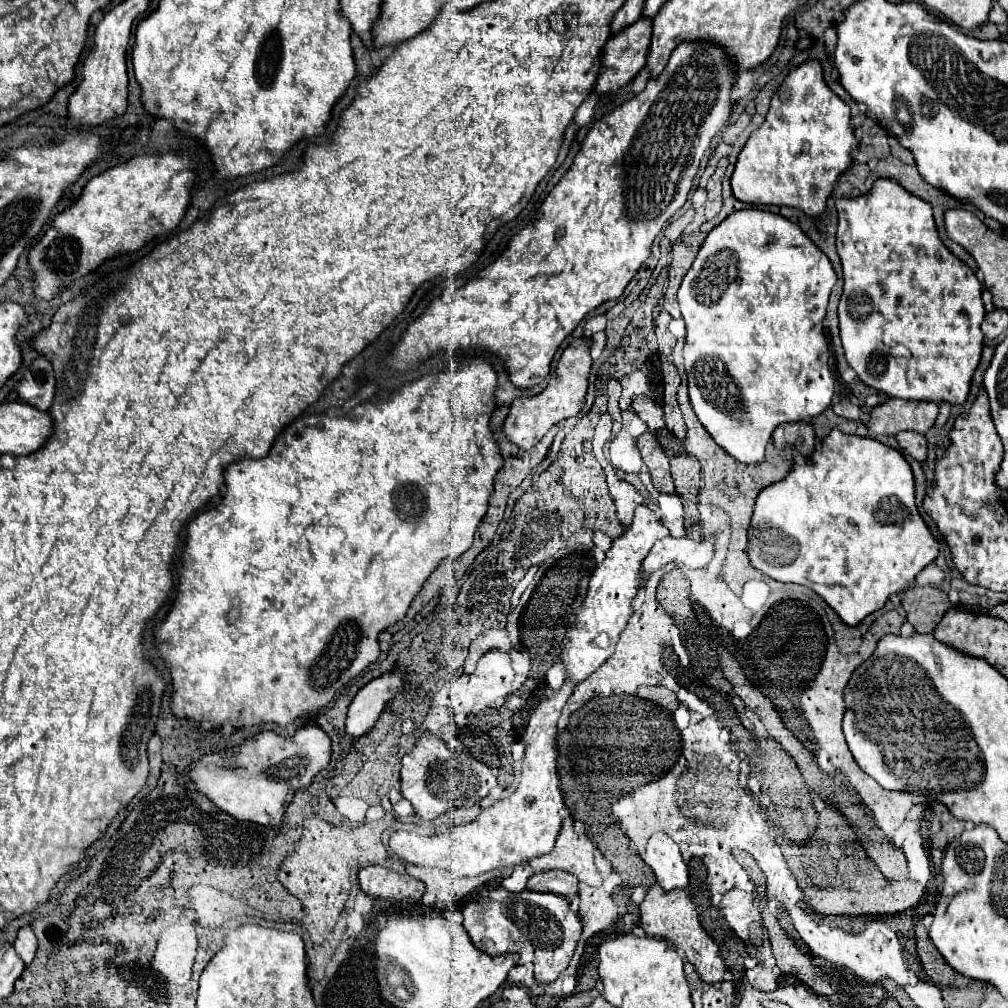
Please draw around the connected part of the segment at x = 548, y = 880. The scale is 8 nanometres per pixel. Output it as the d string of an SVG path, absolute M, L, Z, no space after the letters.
M548 870L548 872L540 872L534 874L528 880L528 890L536 890L536 892L552 892L552 894L560 894L564 896L568 902L572 902L578 894L578 880L576 876L562 872L562 870Z

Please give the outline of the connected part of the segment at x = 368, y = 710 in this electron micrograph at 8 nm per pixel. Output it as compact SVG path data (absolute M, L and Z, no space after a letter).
M390 672L380 678L368 682L352 700L348 718L346 718L346 734L350 738L360 738L372 730L380 712L384 710L384 702L390 702L400 688L402 674Z

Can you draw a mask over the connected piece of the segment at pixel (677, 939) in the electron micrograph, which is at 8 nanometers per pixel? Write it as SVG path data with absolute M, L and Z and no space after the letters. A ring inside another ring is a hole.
M660 884L650 886L646 898L640 904L640 928L644 928L644 932L648 936L664 938L664 940L672 942L676 948L682 948L686 954L686 960L696 966L696 972L700 974L700 978L704 982L714 984L714 982L722 980L722 976L726 972L726 964L720 956L720 948L698 922L696 906L690 900L690 896L686 894L686 890L676 888L676 890L666 892Z

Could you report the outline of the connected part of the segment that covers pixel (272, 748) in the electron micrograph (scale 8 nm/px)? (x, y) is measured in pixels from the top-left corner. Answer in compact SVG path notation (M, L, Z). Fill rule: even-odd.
M318 726L300 728L292 738L264 730L242 740L226 754L204 754L200 760L192 762L188 776L202 796L206 796L232 818L262 826L278 826L294 792L298 788L306 788L328 762L330 740ZM286 760L288 766L278 766Z

